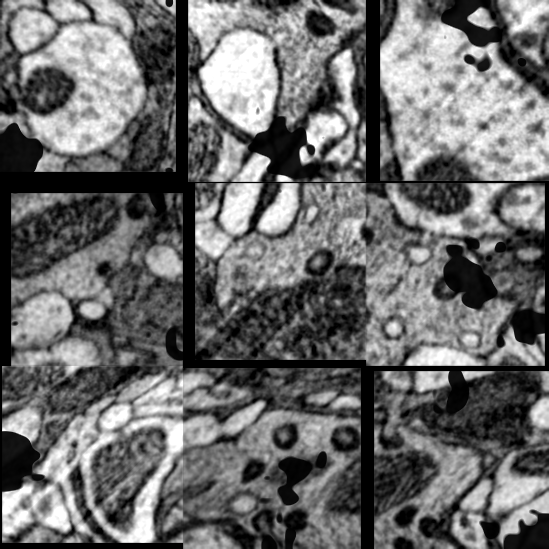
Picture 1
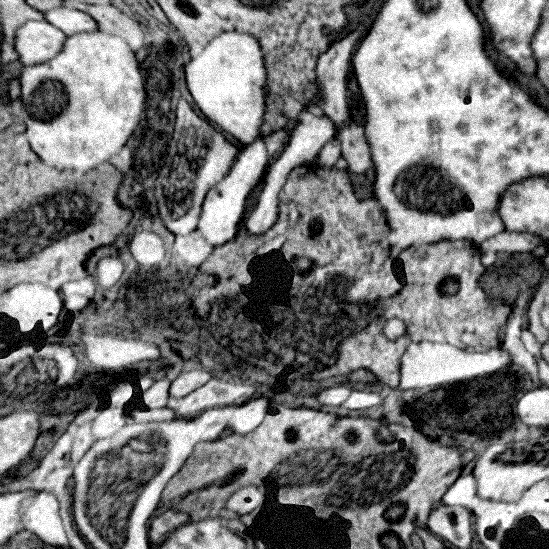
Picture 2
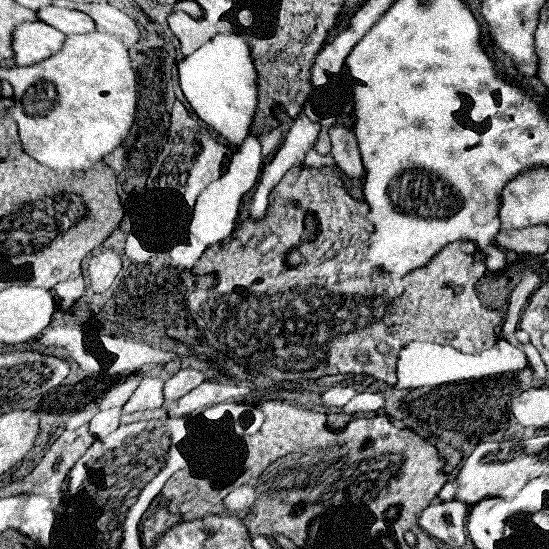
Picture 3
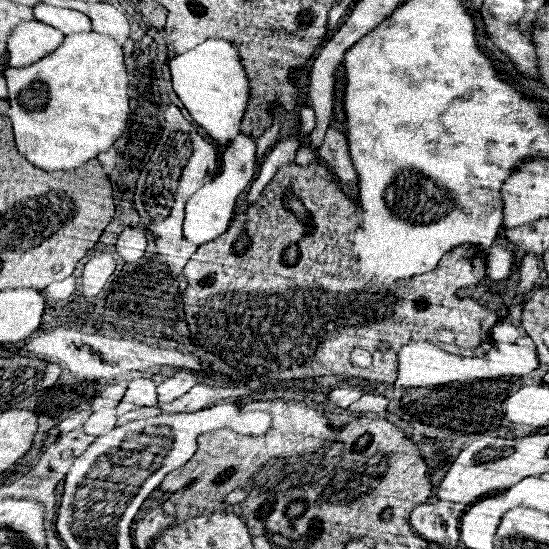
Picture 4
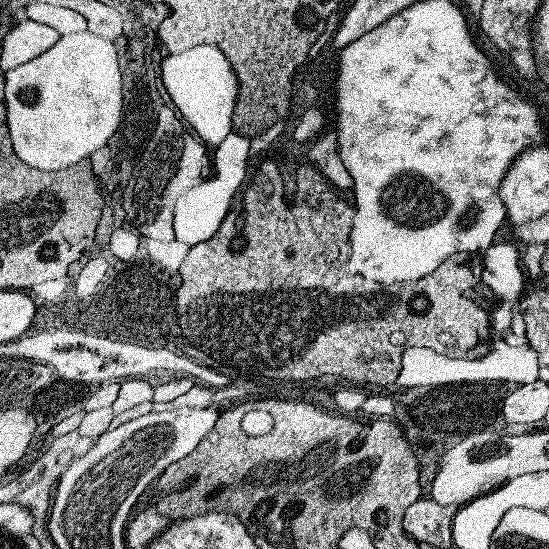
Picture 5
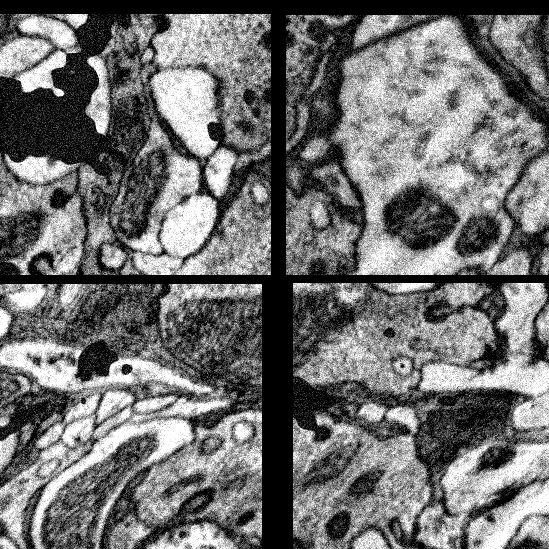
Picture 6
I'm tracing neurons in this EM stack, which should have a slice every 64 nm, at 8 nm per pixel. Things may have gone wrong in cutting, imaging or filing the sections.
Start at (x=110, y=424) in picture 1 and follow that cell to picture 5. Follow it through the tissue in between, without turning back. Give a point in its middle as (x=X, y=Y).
(x=96, y=424)

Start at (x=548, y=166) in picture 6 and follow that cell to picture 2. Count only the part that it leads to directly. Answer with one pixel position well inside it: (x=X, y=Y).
(x=546, y=207)

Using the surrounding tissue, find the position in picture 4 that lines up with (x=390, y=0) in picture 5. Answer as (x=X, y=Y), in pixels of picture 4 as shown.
(x=390, y=0)

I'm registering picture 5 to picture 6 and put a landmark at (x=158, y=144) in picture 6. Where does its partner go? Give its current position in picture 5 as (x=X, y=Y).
(x=162, y=131)

